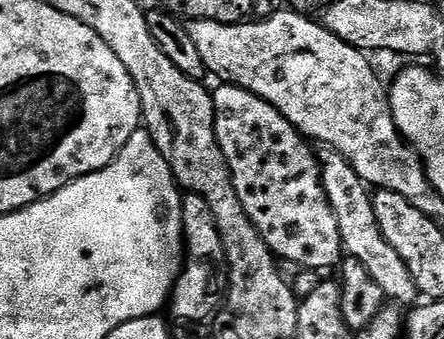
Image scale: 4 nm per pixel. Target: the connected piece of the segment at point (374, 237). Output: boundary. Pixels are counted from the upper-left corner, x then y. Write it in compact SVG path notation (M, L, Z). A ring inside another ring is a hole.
M324 147L319 150L320 174L326 191L326 199L334 211L334 219L338 219L338 231L344 244L344 253L358 259L366 271L370 271L370 279L382 287L385 298L397 306L412 307L417 304L420 292L414 283L414 275L410 275L410 267L402 263L402 255L390 247L390 243L382 235L378 227L378 219L374 215L374 203L369 186L364 180L342 159L338 151Z

